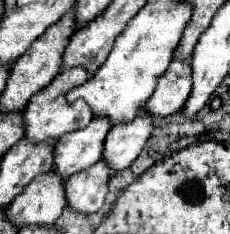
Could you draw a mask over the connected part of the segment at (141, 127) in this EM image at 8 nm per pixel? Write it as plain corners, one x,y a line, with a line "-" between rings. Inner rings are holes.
139,107
133,123
117,123
107,133
103,159
109,163
111,171
123,171
129,167
141,149
145,147
149,135
153,133
153,121
145,107

